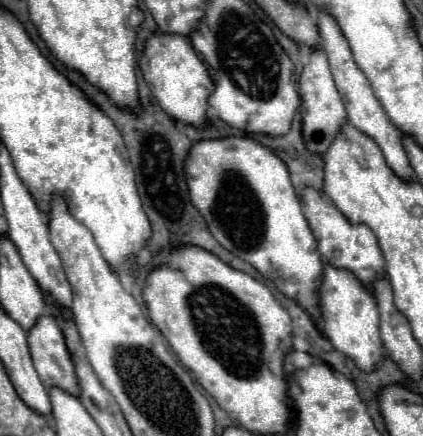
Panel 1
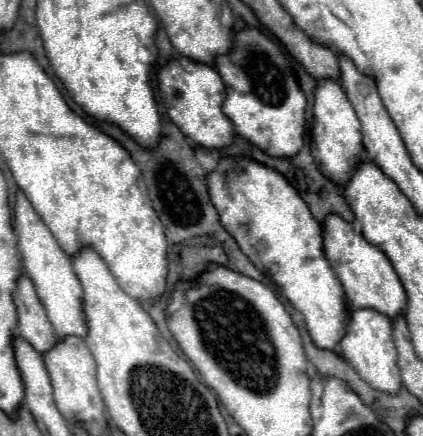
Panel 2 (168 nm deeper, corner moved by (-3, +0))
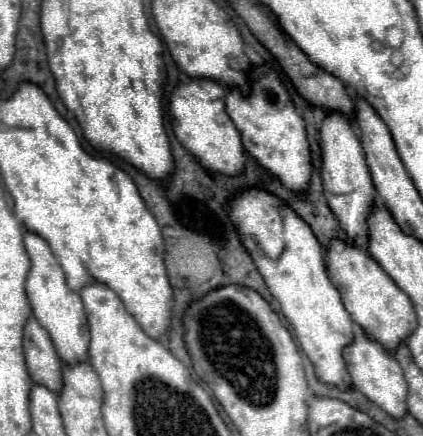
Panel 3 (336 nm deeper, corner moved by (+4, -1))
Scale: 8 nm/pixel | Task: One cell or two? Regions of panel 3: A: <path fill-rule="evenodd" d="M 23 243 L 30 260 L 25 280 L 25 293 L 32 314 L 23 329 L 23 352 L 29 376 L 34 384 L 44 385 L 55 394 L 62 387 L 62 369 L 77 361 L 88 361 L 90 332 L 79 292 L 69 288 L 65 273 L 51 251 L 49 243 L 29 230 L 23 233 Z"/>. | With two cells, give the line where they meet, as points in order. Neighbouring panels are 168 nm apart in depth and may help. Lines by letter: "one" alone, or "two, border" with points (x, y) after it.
A: two, border (32, 314), (49, 335), (56, 354), (63, 364)

